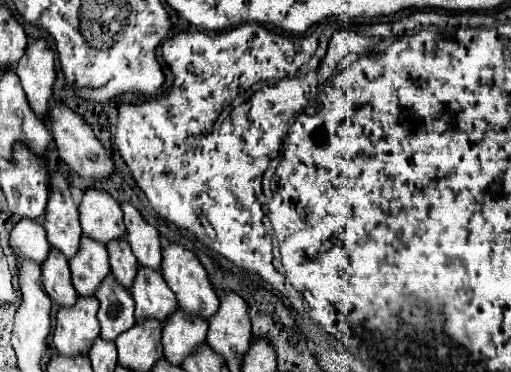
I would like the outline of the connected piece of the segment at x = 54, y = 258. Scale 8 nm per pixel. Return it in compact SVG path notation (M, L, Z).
M51 248L49 258L41 268L41 284L51 300L55 300L61 308L69 308L77 302L77 292L71 284L71 270L67 258Z

